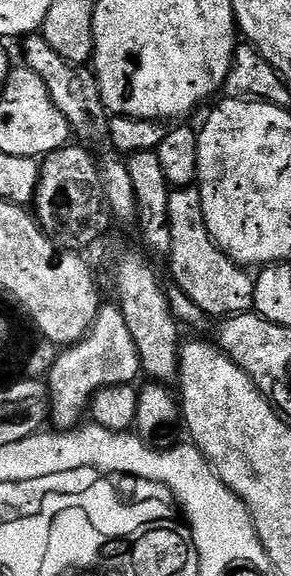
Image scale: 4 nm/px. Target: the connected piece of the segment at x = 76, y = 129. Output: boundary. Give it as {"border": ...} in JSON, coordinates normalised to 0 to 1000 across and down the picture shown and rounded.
{"border":[[[127,56],[93,61],[76,73],[82,78],[82,111],[110,123],[144,132],[189,186],[227,205],[251,234],[289,250],[330,247],[371,233],[371,193],[347,172],[344,149],[333,146],[326,123],[299,113],[251,115],[247,109],[213,104],[199,90],[158,75],[148,57]]]}

